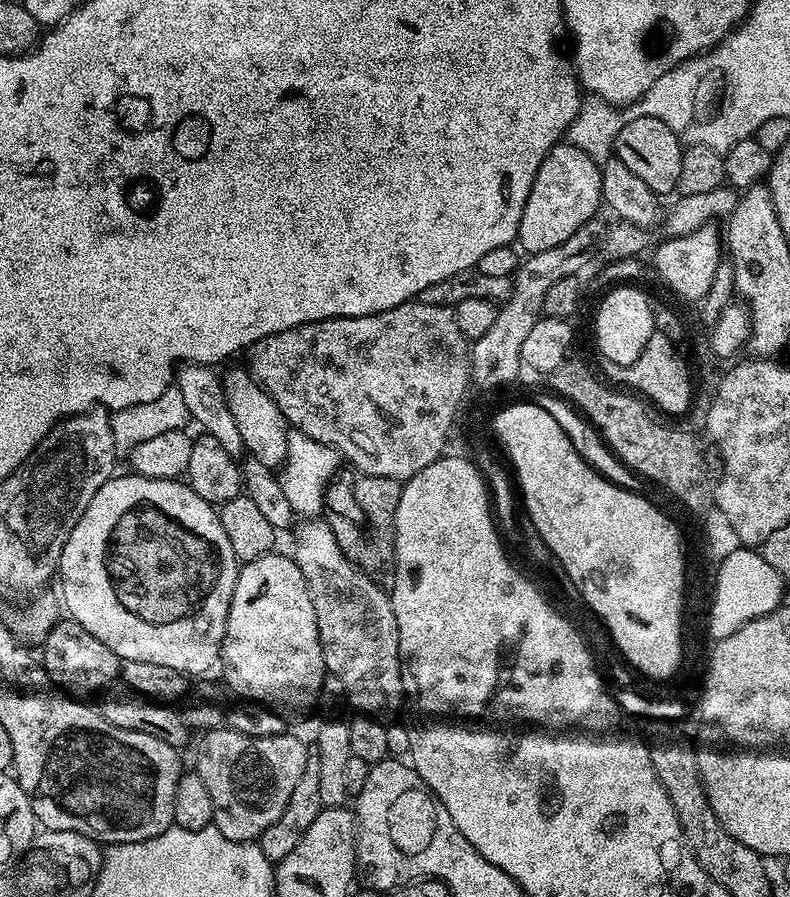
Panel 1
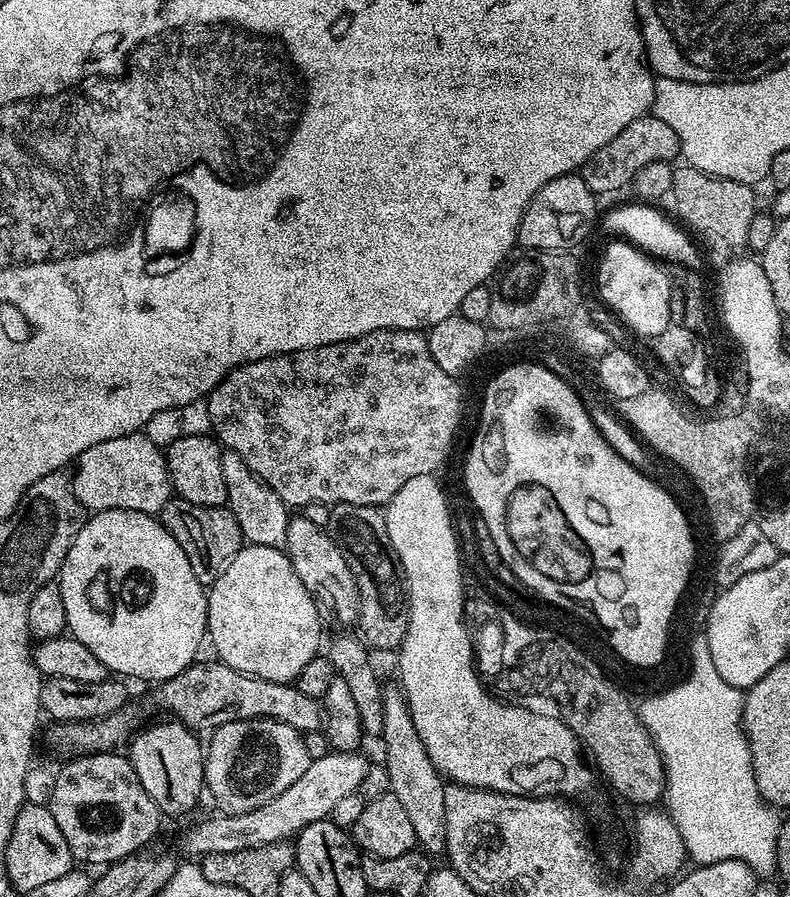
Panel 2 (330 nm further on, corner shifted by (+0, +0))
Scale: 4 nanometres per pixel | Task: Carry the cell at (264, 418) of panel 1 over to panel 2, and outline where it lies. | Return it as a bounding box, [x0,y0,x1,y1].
[284,514,360,625]

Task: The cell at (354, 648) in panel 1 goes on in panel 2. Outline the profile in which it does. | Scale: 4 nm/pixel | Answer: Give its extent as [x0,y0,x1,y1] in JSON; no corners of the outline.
[382,687,445,854]

